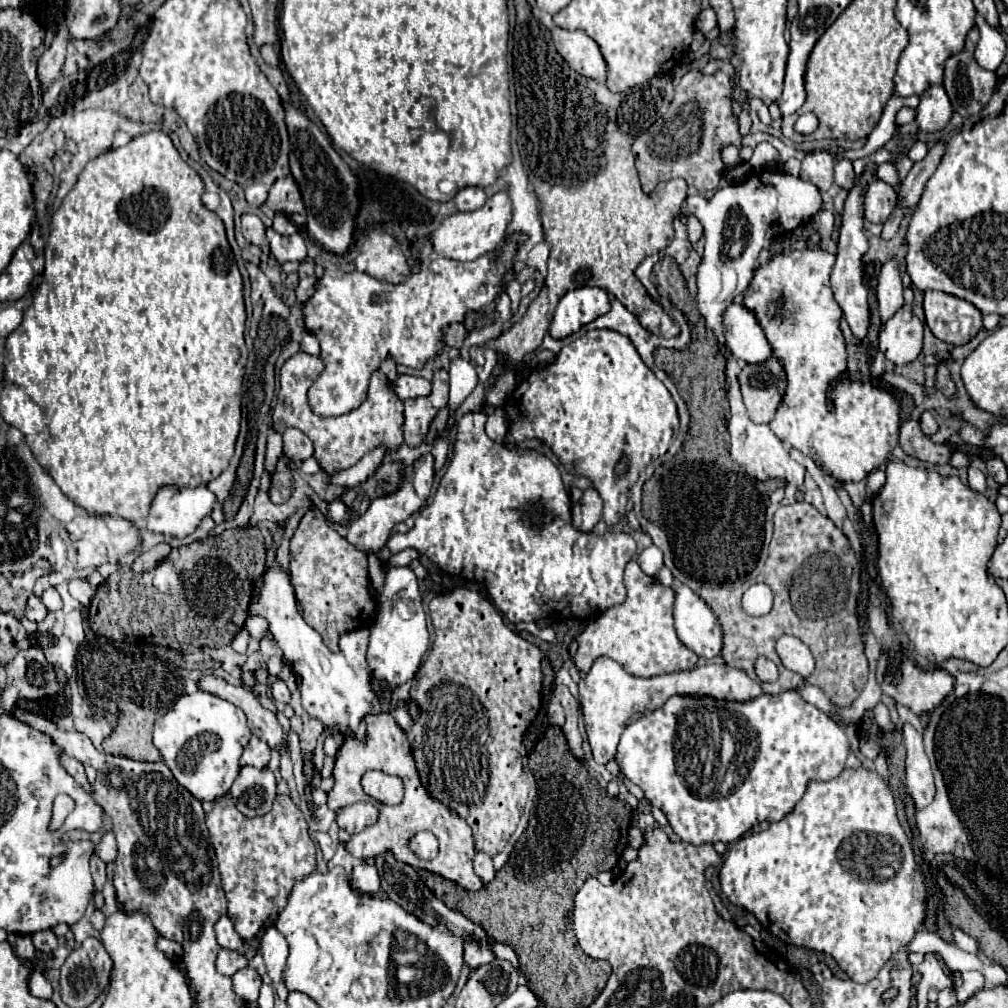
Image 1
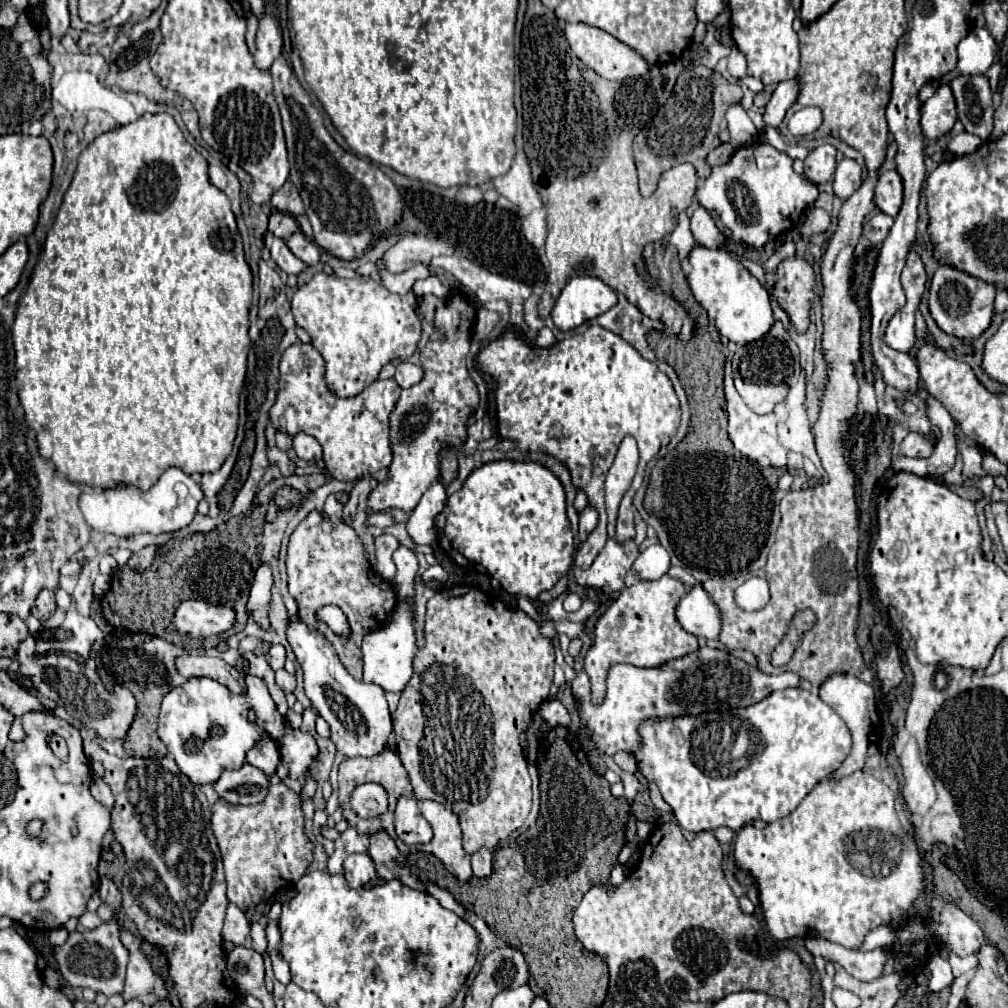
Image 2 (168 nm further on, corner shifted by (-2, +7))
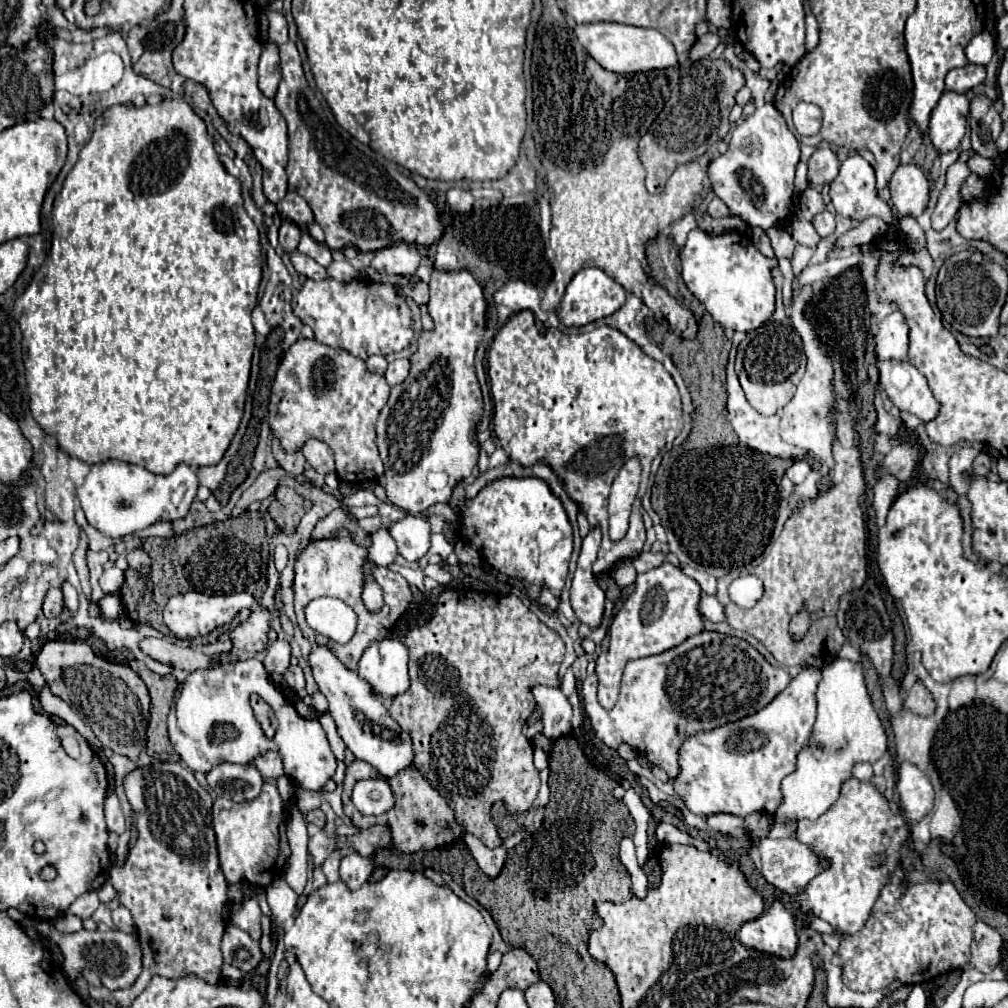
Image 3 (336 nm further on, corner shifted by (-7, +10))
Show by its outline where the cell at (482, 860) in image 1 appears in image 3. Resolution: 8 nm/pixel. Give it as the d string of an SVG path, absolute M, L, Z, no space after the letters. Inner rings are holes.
M466 834L464 836L464 842L470 850L470 854L476 858L480 870L490 876L490 878L496 878L500 868L504 866L504 860L506 860L506 848L500 846L500 848L488 848L484 846L476 836L472 834Z

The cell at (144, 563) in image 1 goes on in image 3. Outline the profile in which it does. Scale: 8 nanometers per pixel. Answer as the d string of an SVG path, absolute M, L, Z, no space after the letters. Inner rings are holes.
M142 548L132 550L132 552L128 552L128 566L142 574L148 574L150 572L150 556Z

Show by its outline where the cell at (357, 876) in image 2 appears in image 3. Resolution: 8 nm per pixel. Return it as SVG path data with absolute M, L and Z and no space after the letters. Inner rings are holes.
M350 852L340 862L340 878L350 890L360 888L372 874L372 862L358 852Z

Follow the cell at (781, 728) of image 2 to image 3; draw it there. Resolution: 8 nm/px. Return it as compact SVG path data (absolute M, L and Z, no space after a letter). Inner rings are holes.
M804 668L786 690L782 690L768 706L762 710L736 720L732 724L724 724L714 728L712 732L698 732L696 736L688 736L680 746L680 774L672 780L676 794L682 798L686 808L696 816L712 816L712 812L732 812L734 816L746 818L752 812L774 814L780 806L782 792L780 782L784 776L796 770L796 756L810 744L812 726L816 722L816 686L820 682L820 670Z

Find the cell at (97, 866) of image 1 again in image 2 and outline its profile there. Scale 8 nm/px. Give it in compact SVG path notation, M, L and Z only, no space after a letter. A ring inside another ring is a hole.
M101 877L99 897L103 901L111 901L113 919L99 925L97 929L91 929L91 931L69 933L69 939L61 947L53 947L53 953L55 953L55 959L59 963L61 975L65 977L65 981L71 987L91 987L91 989L101 991L107 997L111 997L111 995L117 995L117 993L123 991L129 953L127 953L125 945L119 939L121 929L119 929L119 923L117 923L117 915L121 911L121 891L117 889L117 885L111 879Z

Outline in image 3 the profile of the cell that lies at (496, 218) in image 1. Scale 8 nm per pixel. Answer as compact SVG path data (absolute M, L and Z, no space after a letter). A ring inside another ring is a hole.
M400 242L388 248L376 250L370 266L386 274L414 274L420 260L422 260L422 254L416 244Z

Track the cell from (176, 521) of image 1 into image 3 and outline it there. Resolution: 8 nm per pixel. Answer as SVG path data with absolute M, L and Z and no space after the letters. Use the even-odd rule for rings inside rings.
M108 460L90 468L86 482L78 486L78 500L90 526L100 530L104 536L118 538L144 530L156 522L186 518L198 486L200 482L196 470L186 464L178 464L168 476L156 476L140 466Z

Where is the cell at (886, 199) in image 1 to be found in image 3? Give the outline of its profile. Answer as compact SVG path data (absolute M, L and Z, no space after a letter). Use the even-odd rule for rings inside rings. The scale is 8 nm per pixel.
M900 164L890 180L892 204L902 216L920 216L928 204L930 182L916 164Z

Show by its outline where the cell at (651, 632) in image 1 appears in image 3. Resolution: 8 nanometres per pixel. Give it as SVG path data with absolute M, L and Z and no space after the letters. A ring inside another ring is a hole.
M662 564L646 574L638 574L634 592L616 612L608 630L608 652L602 652L596 660L598 702L602 708L612 708L616 704L618 682L628 660L666 652L704 630L704 622L698 612L698 600L700 586L672 564Z

